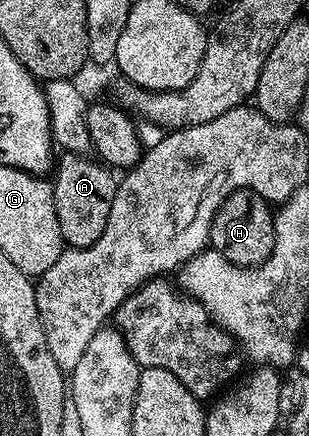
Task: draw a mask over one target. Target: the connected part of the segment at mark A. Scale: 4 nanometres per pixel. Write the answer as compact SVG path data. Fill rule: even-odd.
M70 153L64 154L62 158L63 160L60 163L58 160L54 168L55 179L53 178L51 183L59 238L68 248L88 247L93 245L93 241L97 241L97 237L101 237L101 233L107 227L111 198L115 195L117 179L116 176L111 176L114 174L102 162L94 158Z

